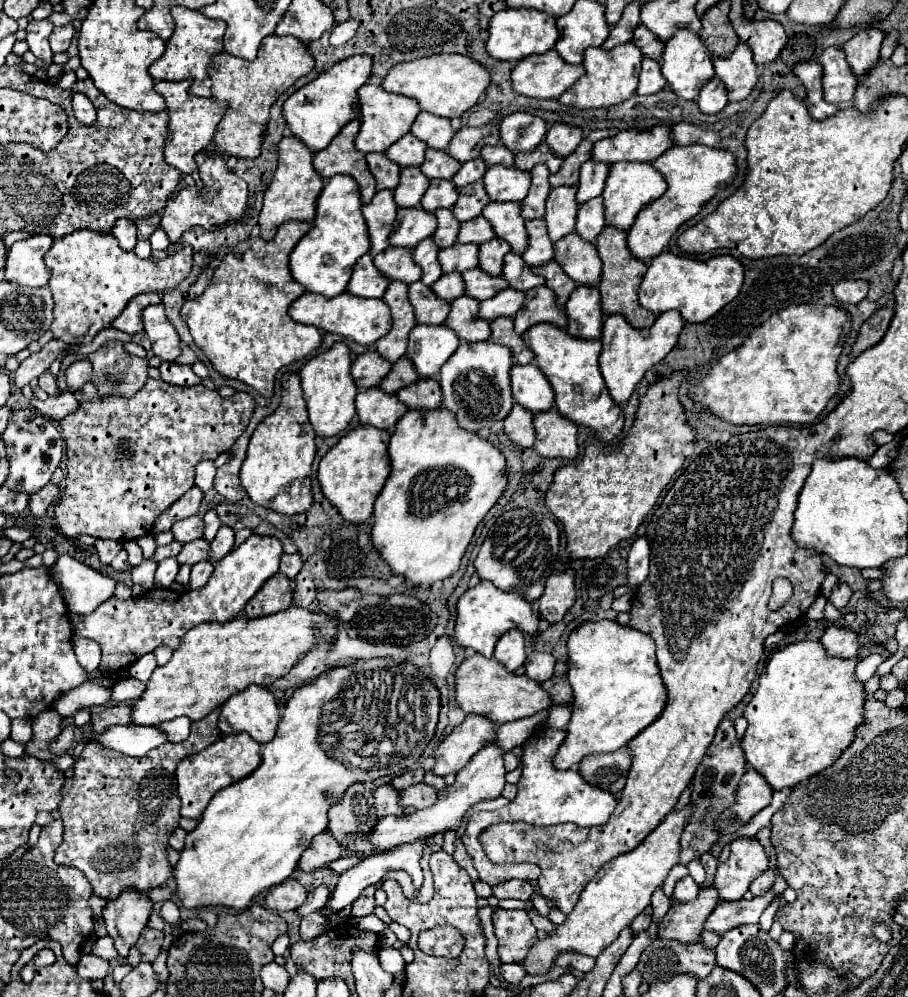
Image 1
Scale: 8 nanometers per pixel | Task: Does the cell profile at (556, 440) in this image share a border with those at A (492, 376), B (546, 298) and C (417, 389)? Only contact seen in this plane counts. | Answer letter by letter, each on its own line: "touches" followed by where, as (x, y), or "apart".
A: apart
B: apart
C: apart

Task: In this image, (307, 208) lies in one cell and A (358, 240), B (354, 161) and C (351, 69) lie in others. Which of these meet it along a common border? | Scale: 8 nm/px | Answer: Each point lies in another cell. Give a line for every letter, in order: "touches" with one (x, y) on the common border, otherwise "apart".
A: touches (316, 201)
B: touches (315, 169)
C: touches (303, 143)

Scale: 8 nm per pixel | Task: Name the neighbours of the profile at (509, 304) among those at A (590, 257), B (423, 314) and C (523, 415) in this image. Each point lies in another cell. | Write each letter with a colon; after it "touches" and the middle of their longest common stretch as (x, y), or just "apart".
A: apart
B: apart
C: apart

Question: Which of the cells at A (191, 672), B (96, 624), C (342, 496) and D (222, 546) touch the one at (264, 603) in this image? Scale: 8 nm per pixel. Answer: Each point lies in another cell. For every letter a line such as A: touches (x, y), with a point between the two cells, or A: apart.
A: touches (267, 614)
B: touches (257, 592)
C: apart
D: apart

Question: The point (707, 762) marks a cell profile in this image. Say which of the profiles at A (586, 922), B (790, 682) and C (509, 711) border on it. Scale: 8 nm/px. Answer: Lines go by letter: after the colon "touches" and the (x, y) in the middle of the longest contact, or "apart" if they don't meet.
A: touches (683, 830)
B: touches (743, 753)
C: apart

